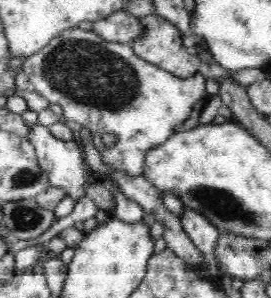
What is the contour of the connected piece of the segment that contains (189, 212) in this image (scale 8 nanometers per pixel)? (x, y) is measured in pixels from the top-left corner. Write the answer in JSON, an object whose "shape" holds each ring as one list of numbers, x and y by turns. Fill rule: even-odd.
{"shape":[[183,207,185,212,181,212,179,216,181,225,185,233,193,241,193,244,204,253,212,253,220,233,209,223,207,218,195,212,189,207]]}

